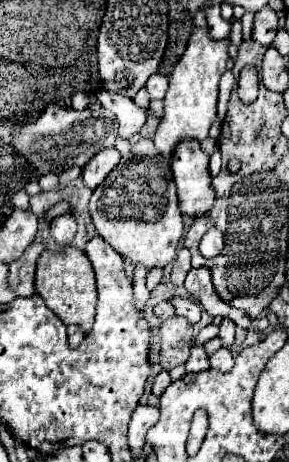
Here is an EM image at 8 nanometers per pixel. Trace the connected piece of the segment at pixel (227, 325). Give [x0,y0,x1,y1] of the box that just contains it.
[219,317,235,347]

